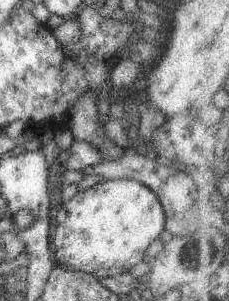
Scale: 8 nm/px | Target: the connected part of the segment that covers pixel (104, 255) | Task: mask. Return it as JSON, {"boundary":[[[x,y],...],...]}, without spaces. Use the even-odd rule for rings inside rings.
{"boundary":[[[119,178],[112,180],[102,180],[100,183],[96,183],[92,187],[89,187],[85,191],[78,191],[72,199],[68,199],[65,203],[62,203],[58,207],[58,212],[54,217],[54,236],[51,243],[54,244],[54,260],[57,265],[70,265],[77,272],[83,272],[89,275],[92,275],[98,281],[102,277],[113,277],[116,275],[120,275],[122,273],[128,272],[129,269],[142,261],[144,257],[144,251],[155,239],[158,238],[158,235],[162,232],[165,225],[165,216],[158,200],[158,197],[146,187],[142,183],[135,181],[134,179],[129,178]]]}

